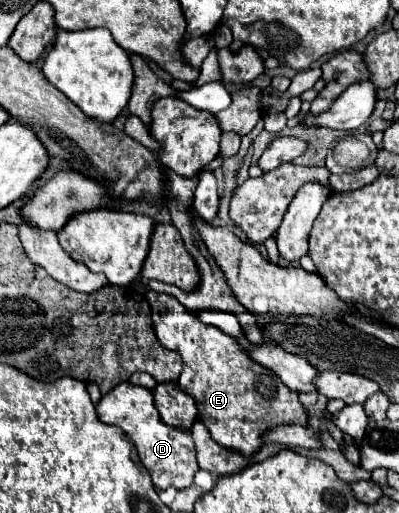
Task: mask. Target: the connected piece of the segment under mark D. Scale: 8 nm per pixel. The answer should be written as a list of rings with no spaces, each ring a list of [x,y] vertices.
[[[131,383],[117,385],[107,395],[101,397],[97,403],[97,415],[103,423],[115,425],[123,429],[133,445],[139,451],[141,463],[151,473],[151,481],[157,491],[175,487],[175,489],[187,489],[193,483],[195,473],[199,471],[197,459],[195,459],[195,443],[191,439],[191,433],[185,429],[169,427],[161,421],[155,405],[153,405],[153,393],[145,387],[137,387]]]

